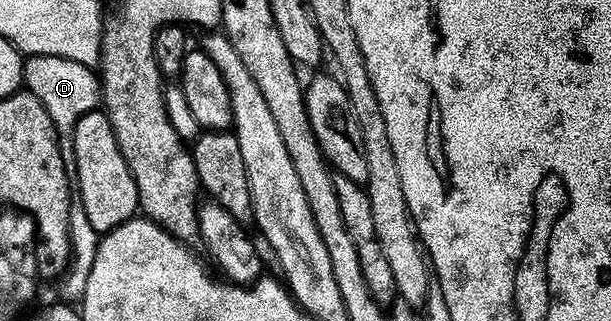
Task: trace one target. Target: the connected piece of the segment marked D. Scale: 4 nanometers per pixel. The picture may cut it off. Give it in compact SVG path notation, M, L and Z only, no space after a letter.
M30 55L22 63L22 80L25 88L32 95L36 95L40 103L44 103L58 136L60 155L67 167L73 166L76 159L74 150L76 123L80 123L85 113L95 112L102 99L99 74L84 63L74 62L60 55Z

